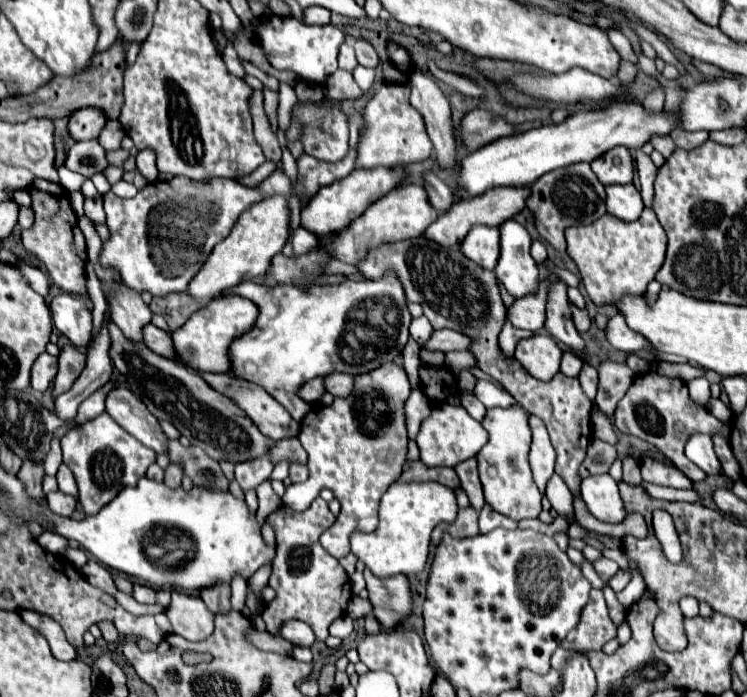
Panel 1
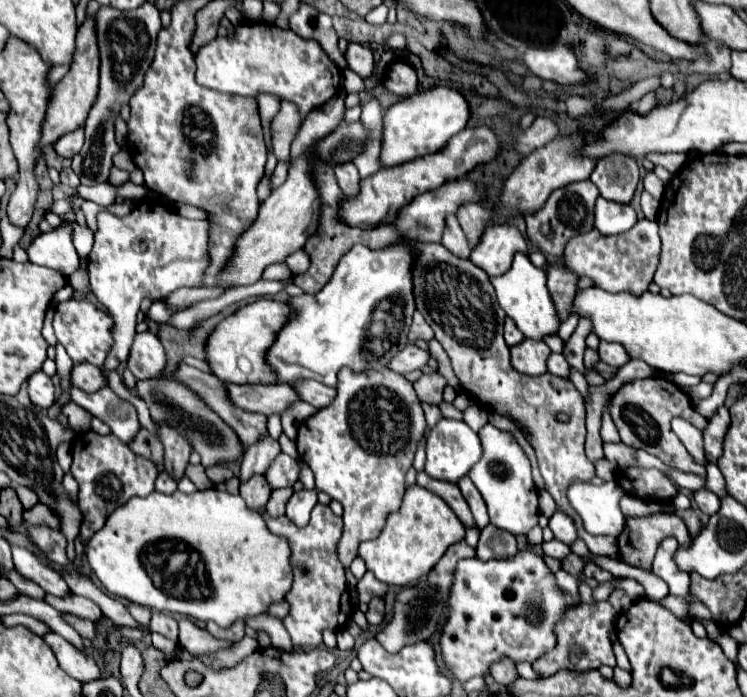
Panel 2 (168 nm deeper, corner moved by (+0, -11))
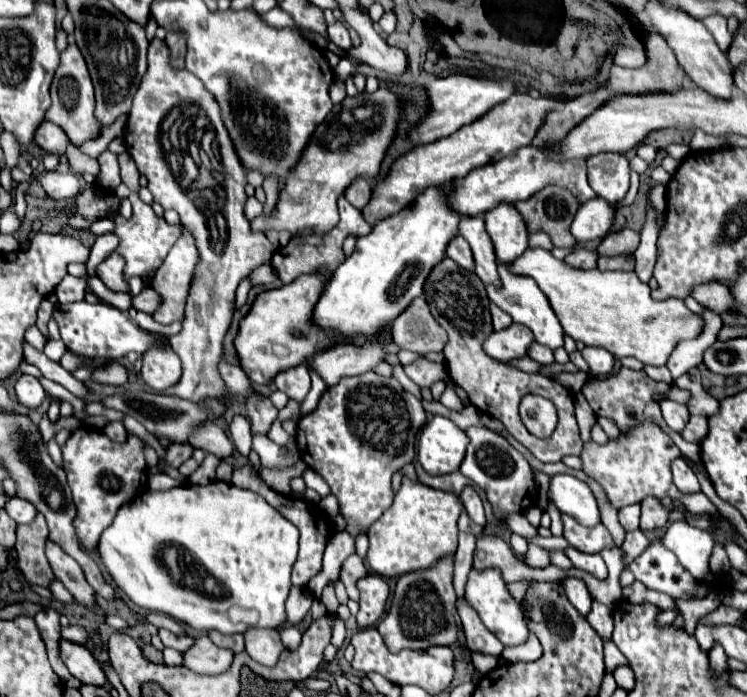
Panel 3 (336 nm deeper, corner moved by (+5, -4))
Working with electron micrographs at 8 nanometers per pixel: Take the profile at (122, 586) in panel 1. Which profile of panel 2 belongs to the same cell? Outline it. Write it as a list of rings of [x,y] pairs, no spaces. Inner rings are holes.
[[[130,602],[127,606],[132,617],[140,623],[141,626],[148,628],[151,619],[151,610],[147,607],[140,606]]]

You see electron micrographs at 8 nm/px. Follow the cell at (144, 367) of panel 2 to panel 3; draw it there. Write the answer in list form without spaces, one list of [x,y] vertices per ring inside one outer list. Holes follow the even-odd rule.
[[[151,345],[143,353],[141,363],[141,379],[157,391],[167,389],[181,379],[181,361],[169,345]]]

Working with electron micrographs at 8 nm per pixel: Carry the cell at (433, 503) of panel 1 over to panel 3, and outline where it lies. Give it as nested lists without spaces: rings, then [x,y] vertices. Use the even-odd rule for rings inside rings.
[[[403,477],[403,485],[395,495],[393,505],[367,531],[369,567],[381,577],[399,577],[409,571],[427,569],[439,557],[455,553],[457,519],[461,515],[461,509],[463,505],[457,495]]]

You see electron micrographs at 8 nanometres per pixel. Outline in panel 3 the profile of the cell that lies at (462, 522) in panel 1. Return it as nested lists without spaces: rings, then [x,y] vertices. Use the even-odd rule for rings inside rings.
[[[453,555],[441,557],[433,567],[405,573],[399,577],[391,601],[389,613],[379,621],[377,631],[381,633],[387,649],[425,649],[429,645],[451,645],[457,641],[457,609],[455,609],[455,589],[453,589]]]

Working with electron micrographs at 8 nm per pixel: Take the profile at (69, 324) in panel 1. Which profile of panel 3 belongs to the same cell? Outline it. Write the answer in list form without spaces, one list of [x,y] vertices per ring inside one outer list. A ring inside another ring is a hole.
[[[77,301],[77,303],[55,305],[53,319],[59,325],[61,339],[63,339],[65,347],[69,351],[73,351],[77,355],[85,355],[85,357],[105,357],[111,361],[119,361],[129,351],[143,353],[151,343],[167,343],[167,339],[161,335],[141,331],[119,309],[115,309],[107,303]]]

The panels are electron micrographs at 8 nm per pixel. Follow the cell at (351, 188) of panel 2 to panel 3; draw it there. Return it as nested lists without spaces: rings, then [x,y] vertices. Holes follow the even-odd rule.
[[[357,177],[357,179],[349,185],[349,189],[345,189],[343,195],[347,197],[347,201],[349,201],[351,205],[355,205],[357,209],[363,209],[365,203],[369,201],[371,185],[369,185],[369,181],[367,181],[365,177]]]

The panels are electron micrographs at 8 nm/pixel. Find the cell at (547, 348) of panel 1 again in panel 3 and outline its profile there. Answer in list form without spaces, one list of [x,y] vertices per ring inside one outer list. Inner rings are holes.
[[[509,325],[503,331],[495,331],[487,337],[487,341],[483,343],[483,349],[497,361],[513,361],[513,359],[521,359],[527,357],[529,347],[533,345],[533,333],[529,333],[529,329],[525,329],[525,325]]]

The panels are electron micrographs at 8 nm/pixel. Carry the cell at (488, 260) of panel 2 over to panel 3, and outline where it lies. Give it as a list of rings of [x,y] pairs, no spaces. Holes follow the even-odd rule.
[[[499,205],[485,213],[487,233],[493,241],[497,263],[509,263],[527,251],[527,229],[513,205]]]

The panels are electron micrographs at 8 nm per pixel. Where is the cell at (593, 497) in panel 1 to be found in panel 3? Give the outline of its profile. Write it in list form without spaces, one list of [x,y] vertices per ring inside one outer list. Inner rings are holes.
[[[553,475],[549,491],[557,509],[571,515],[577,523],[585,527],[595,527],[601,523],[597,499],[587,483],[571,475]]]

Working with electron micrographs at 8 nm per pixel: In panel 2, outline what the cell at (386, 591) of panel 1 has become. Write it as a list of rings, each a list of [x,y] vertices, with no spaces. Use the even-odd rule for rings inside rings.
[[[366,572],[358,584],[356,584],[356,590],[358,590],[358,596],[360,596],[360,602],[370,602],[374,596],[384,596],[386,594],[386,584],[382,584],[380,580],[376,580],[376,576],[372,572]]]

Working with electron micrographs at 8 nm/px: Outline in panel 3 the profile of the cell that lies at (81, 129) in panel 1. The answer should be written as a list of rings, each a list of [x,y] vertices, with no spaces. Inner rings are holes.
[[[43,121],[43,125],[35,133],[35,143],[41,149],[45,149],[47,153],[65,155],[67,145],[69,145],[69,137],[63,133],[63,129],[59,125],[53,125],[49,121]]]

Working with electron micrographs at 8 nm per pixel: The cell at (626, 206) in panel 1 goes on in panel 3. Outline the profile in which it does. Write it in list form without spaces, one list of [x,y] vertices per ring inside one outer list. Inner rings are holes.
[[[593,197],[585,201],[571,225],[571,233],[579,243],[601,239],[609,233],[615,221],[615,207],[603,197]]]

